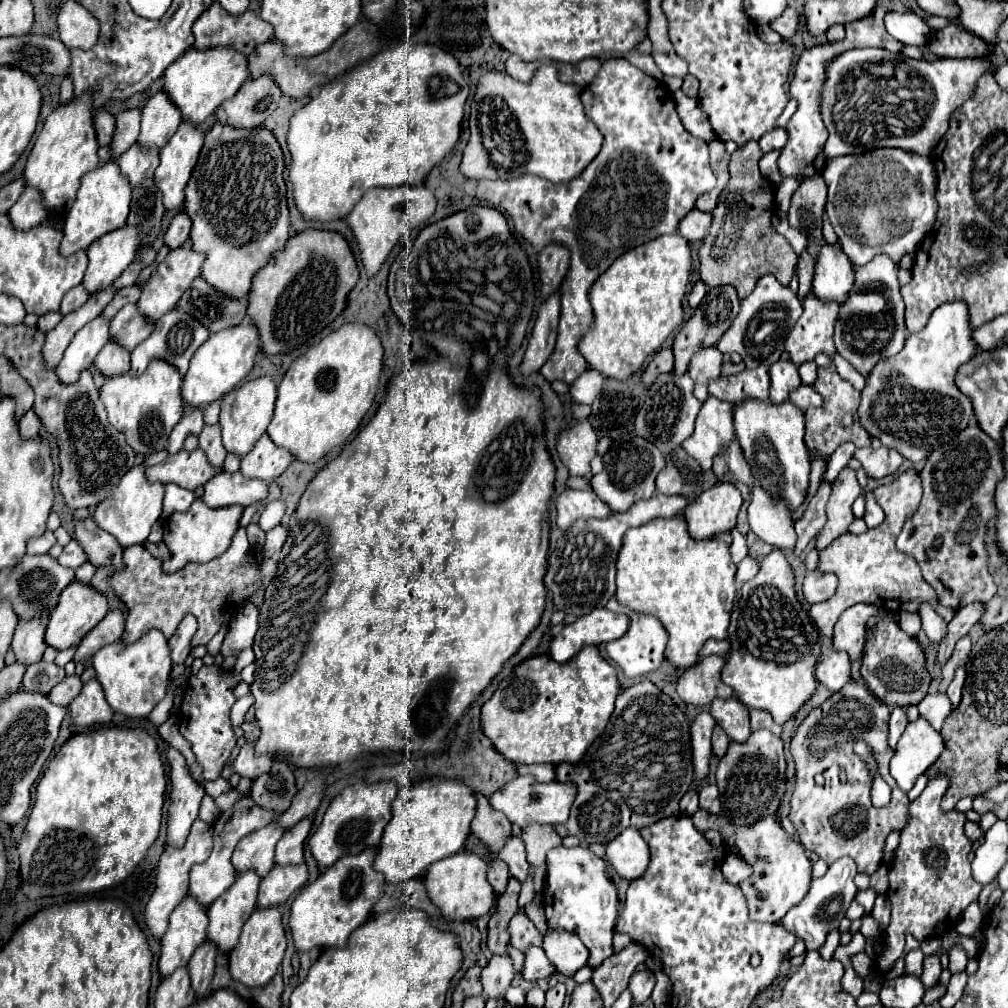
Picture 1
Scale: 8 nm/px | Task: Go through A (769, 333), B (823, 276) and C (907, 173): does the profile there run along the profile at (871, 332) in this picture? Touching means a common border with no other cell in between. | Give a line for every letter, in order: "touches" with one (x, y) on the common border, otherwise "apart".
A: apart
B: touches (852, 288)
C: touches (875, 256)

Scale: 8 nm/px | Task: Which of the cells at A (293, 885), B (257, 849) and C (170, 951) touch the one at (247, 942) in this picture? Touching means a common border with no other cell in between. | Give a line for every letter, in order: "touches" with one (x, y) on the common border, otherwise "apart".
A: touches (268, 906)
B: apart
C: apart

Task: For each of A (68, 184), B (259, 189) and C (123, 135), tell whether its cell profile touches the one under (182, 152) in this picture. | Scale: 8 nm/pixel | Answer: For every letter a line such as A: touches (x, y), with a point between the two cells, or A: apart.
A: apart
B: touches (192, 170)
C: apart

